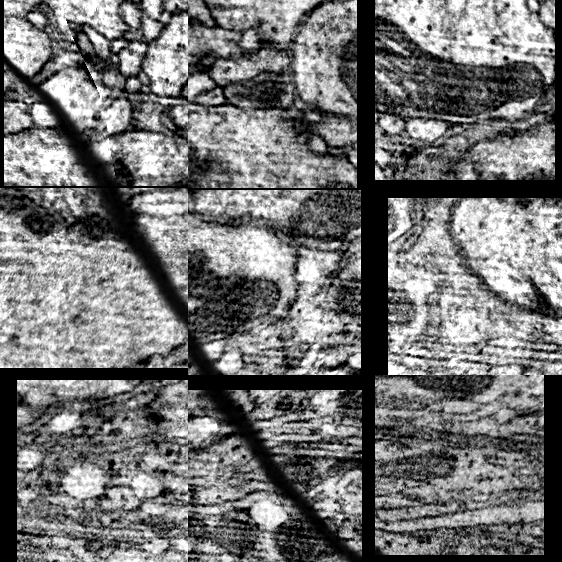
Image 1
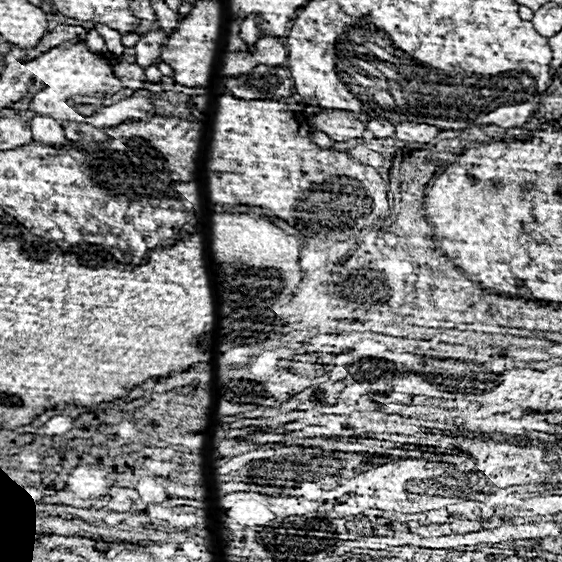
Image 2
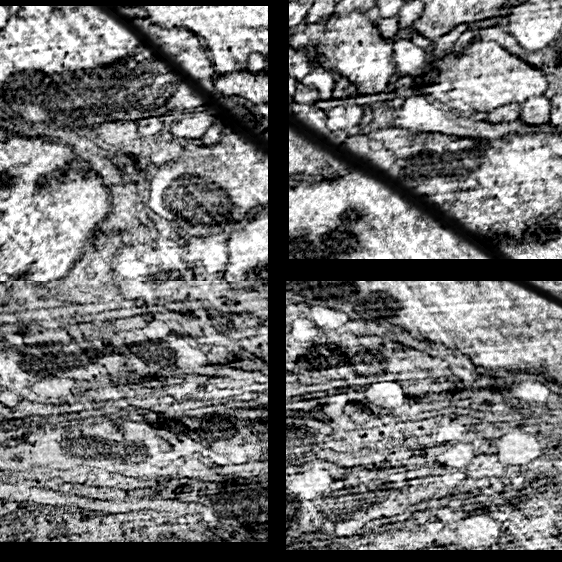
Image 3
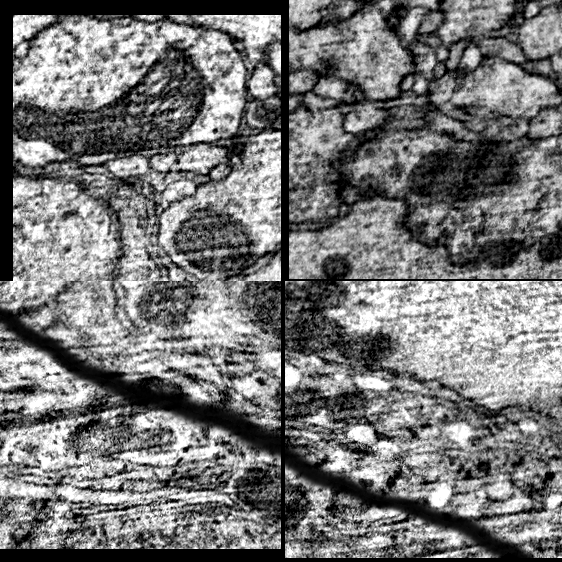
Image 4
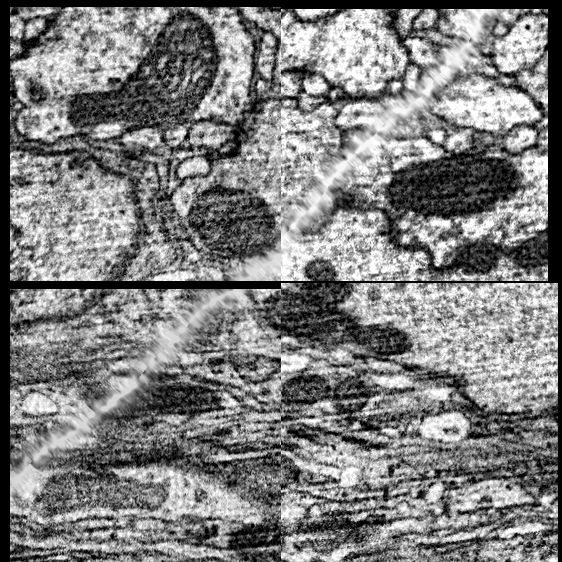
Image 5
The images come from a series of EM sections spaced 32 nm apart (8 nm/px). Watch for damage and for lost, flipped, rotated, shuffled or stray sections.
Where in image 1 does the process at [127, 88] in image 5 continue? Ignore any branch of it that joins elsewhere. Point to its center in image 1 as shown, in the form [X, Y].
[466, 49]

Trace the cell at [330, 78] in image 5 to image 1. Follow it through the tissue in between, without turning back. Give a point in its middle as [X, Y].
[187, 49]

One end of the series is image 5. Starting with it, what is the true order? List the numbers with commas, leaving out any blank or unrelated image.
5, 4, 2, 1, 3

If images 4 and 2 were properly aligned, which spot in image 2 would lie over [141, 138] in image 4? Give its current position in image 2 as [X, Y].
[400, 103]

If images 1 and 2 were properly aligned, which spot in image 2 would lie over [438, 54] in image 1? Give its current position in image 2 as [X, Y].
[427, 60]

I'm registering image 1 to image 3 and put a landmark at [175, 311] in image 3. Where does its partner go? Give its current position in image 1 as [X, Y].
[344, 344]

